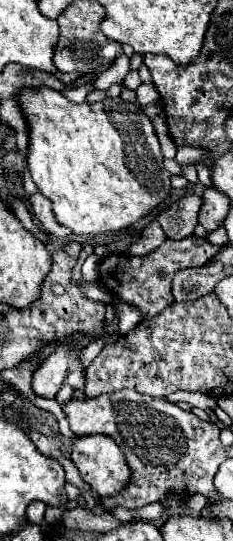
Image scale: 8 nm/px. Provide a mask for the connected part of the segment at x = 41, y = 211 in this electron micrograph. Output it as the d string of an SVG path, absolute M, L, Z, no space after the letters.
M35 193L35 197L27 195L31 205L33 205L33 215L41 221L43 229L47 229L49 233L53 233L55 237L69 237L73 233L70 229L63 227L55 221L53 213L51 213L51 201L47 201L47 197L43 197L43 193Z

